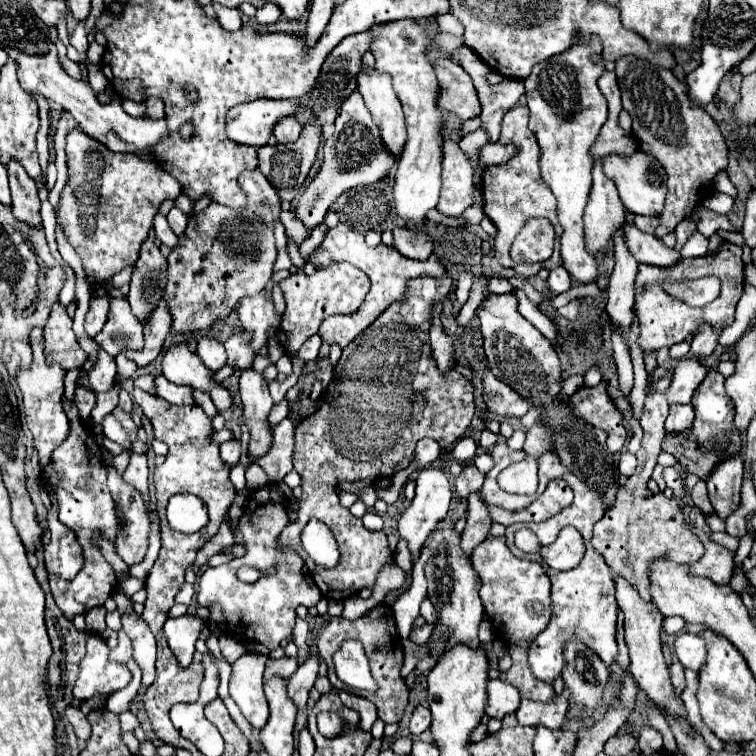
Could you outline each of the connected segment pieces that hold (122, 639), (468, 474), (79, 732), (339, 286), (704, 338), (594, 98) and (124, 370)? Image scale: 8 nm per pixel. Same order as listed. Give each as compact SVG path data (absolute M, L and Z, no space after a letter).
M124 630L118 632L118 648L112 650L112 656L116 658L116 662L128 662L132 658L132 646L130 646L130 638Z
M466 464L460 476L454 478L454 486L460 498L468 498L472 492L478 492L482 484L484 484L484 474L478 472L474 464Z
M68 706L64 714L66 714L66 720L72 724L74 734L78 736L78 740L88 740L90 738L90 724L88 724L86 716L74 706Z
M338 262L324 270L316 270L312 276L306 276L304 272L292 274L280 282L280 288L286 300L286 312L284 312L284 322L280 330L284 332L284 348L288 352L294 352L312 334L318 332L324 318L334 316L334 314L354 314L362 306L370 290L370 280L356 266Z
M700 330L700 334L696 334L692 340L690 354L694 358L708 358L714 352L716 344L718 344L718 334L712 334L710 330Z
M592 38L592 42L588 42L588 46L584 46L580 42L580 46L572 46L572 50L568 50L556 58L538 62L532 68L532 74L524 80L526 82L526 100L528 100L528 108L530 108L530 130L534 132L540 152L542 152L540 174L542 174L542 180L552 190L554 198L558 200L558 220L560 220L560 226L564 228L564 232L560 236L562 266L568 270L568 274L572 276L572 280L576 284L596 282L596 276L598 276L596 256L590 254L584 244L584 222L582 222L584 208L586 208L588 196L590 196L590 186L592 186L592 176L590 176L592 152L590 152L590 148L594 146L594 142L600 134L600 128L608 118L606 98L602 96L602 92L598 90L598 84L596 84L596 80L604 72L604 66L590 62L590 56L594 52L600 52L600 42L596 42L596 38Z
M124 354L116 356L116 364L118 364L118 374L134 374L138 370L138 366L132 360L128 360Z

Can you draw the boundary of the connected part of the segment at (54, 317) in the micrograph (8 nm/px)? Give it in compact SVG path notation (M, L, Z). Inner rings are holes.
M58 302L50 312L50 320L44 328L44 354L48 364L58 364L64 370L82 368L88 360L86 352L78 346L72 320L66 314L66 308Z

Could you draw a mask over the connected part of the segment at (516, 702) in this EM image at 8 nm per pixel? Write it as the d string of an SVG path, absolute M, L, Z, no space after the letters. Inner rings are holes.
M488 680L488 704L486 704L486 714L490 718L504 718L506 714L516 712L520 706L520 694L518 690L508 684L498 680Z

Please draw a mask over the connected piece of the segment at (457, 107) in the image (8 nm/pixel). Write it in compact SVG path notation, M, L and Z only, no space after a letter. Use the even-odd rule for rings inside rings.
M438 58L434 62L436 78L440 84L438 106L458 114L462 120L468 120L480 114L480 102L472 84L470 74L454 64L450 58Z

